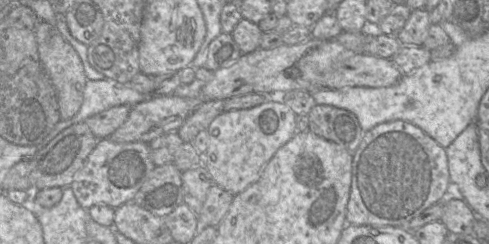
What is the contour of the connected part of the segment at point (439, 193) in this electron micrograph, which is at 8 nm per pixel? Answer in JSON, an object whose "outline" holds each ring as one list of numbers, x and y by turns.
{"outline":[[403,120,376,125,363,133,362,140,353,153,352,181,347,204,347,224,355,226,408,226,410,220,430,206,444,201,450,183,448,159,445,148,422,129]]}

